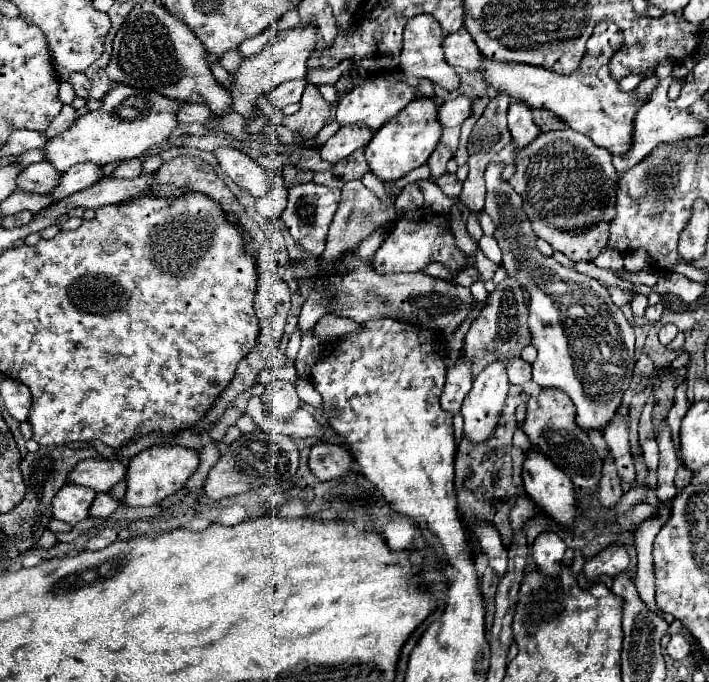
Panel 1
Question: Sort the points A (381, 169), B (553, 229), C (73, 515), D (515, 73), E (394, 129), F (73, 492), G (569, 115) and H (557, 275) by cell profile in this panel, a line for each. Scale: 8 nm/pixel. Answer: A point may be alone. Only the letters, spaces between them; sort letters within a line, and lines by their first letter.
A E
B
C F
D G
H

